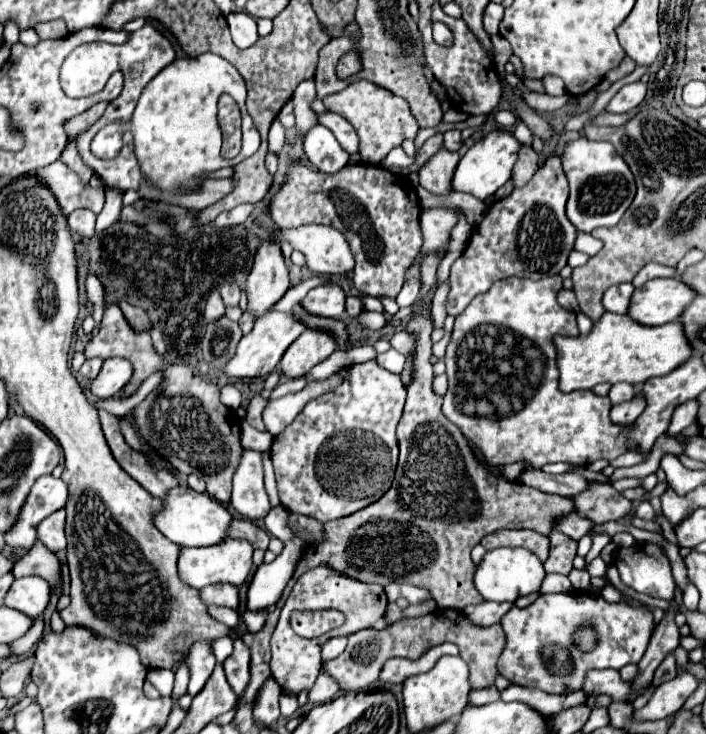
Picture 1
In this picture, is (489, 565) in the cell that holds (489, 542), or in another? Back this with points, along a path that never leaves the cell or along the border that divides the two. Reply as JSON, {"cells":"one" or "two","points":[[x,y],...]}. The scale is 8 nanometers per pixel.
{"cells":"two","points":[[487,551],[492,551],[496,548],[501,547],[520,547],[529,550],[533,555],[536,555],[540,559],[540,562],[543,563]]}

